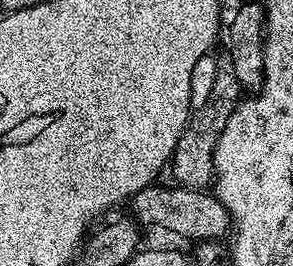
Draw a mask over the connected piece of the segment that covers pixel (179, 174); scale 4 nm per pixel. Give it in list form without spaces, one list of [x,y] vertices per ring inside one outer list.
[[[222,53],[218,59],[218,68],[214,71],[214,80],[210,83],[210,92],[202,104],[195,106],[186,123],[186,131],[180,133],[180,141],[174,150],[174,158],[168,171],[174,174],[173,182],[180,187],[197,187],[206,189],[214,182],[214,150],[218,144],[220,133],[224,133],[224,125],[228,125],[228,117],[240,99],[240,88],[232,57]]]

